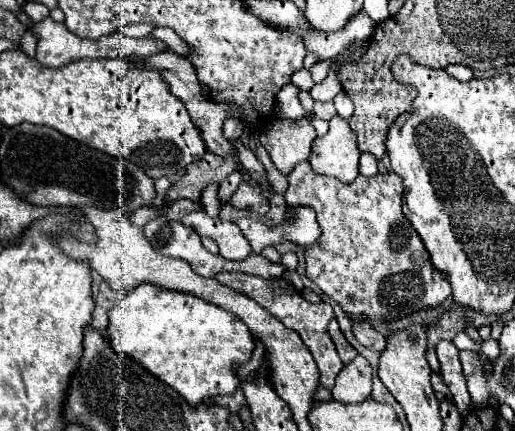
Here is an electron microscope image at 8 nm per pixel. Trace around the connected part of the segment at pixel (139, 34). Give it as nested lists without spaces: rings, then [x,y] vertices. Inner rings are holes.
[[[135,24],[135,26],[125,26],[125,28],[121,28],[121,32],[123,32],[125,36],[131,36],[131,38],[147,38],[147,36],[151,36],[153,26],[151,26],[151,24]]]

